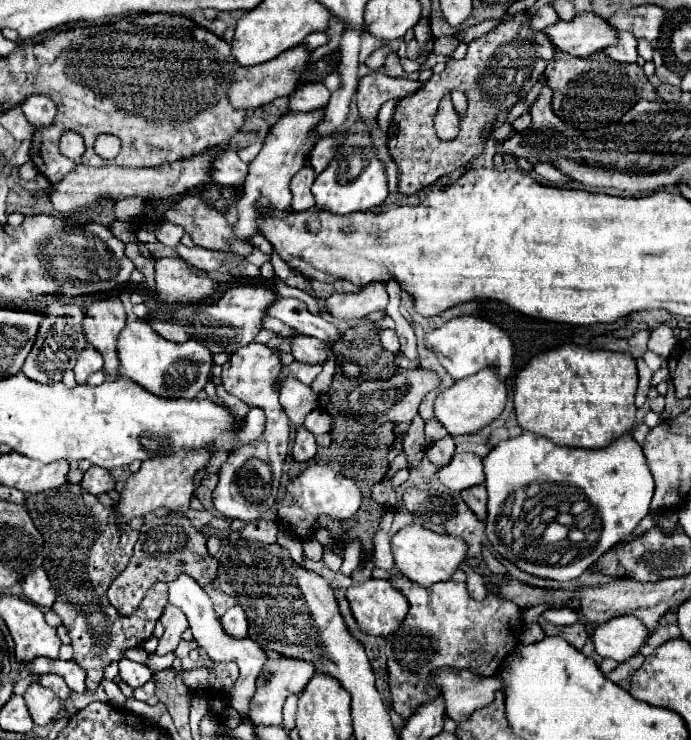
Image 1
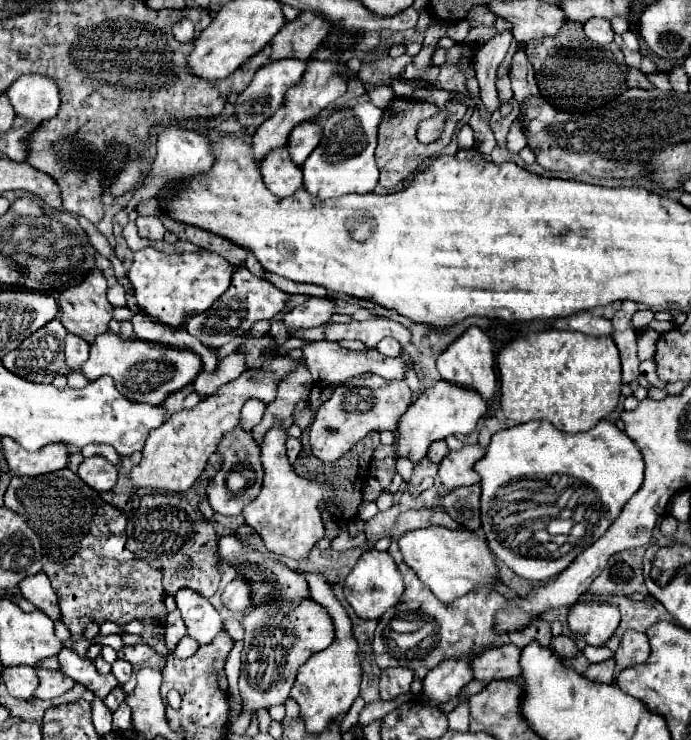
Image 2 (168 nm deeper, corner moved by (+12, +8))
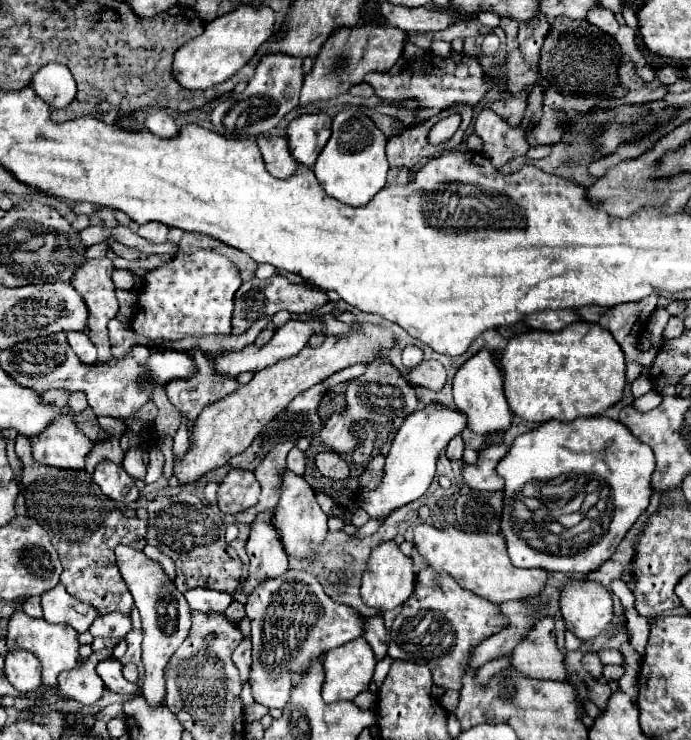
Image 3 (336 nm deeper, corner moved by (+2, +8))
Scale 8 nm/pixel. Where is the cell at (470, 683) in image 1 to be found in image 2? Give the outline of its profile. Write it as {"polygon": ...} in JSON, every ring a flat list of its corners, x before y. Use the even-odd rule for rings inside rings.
{"polygon":[[512,643,488,649,470,663,474,681,490,683,494,679,514,679,520,675,518,659,520,659,520,649]]}

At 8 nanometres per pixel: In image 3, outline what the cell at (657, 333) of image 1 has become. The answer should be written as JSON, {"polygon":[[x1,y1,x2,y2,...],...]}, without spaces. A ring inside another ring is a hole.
{"polygon":[[650,295,650,299,642,299,638,303,622,303,614,309,608,309,598,321,620,343,626,359,636,359,646,367,652,365,658,350,649,349,646,353,640,353,636,349,636,341,656,309,656,299,656,295]]}

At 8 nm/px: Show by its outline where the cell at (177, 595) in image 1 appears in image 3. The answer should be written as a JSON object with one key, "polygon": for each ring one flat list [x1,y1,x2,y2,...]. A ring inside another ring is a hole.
{"polygon":[[190,589,184,593,190,609,196,609,196,611,202,611,202,613,208,613,208,611,226,611,226,607,234,601,234,597,230,593,224,593,224,591,212,591,212,589]]}

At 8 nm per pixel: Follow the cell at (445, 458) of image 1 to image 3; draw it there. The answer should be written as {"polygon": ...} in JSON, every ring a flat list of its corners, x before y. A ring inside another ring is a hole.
{"polygon":[[456,435,446,447,446,455,448,455,448,459,458,461,458,459,462,459,462,451,464,451,464,441,460,435]]}

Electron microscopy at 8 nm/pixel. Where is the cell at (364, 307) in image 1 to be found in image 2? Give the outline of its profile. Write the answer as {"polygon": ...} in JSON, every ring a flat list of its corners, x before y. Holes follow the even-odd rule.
{"polygon":[[308,297,302,305,294,307,284,317,284,325,288,331,320,327,328,323,334,313,336,313,336,301,332,297]]}

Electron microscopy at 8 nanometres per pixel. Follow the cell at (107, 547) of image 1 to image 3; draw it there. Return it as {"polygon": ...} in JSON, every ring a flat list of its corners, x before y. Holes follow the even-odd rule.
{"polygon":[[24,435,16,437,16,455,24,463,22,483,26,485,24,497,28,505,28,515,34,517,42,527,46,527,60,555,64,567,60,583,70,595,94,605,102,615,112,611,130,615,132,595,116,567,114,547,130,545,134,549,144,549,148,523,136,517,130,519,120,511,106,511,106,505,118,503,106,499,92,477,88,477,84,471,70,471,34,463,30,439,26,439]]}

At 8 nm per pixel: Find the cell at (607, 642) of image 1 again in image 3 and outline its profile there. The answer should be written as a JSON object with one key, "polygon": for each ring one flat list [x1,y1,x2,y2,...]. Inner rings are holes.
{"polygon":[[572,579,560,589,560,611,566,629,586,641,610,627,612,595,596,581]]}

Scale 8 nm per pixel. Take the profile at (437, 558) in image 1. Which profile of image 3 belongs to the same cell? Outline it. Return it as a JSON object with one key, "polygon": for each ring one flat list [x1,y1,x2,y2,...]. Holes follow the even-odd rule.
{"polygon":[[422,523,414,529,414,543,430,567,448,571,462,589,468,589,496,605,504,601,522,601,536,597,546,585,546,571,518,569,510,563,506,553,506,539,502,533,466,533,452,527,440,531]]}

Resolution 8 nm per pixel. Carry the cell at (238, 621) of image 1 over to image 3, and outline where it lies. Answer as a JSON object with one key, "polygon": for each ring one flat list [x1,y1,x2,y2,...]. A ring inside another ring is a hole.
{"polygon":[[256,519,250,527,250,537,246,541,246,553,250,557,250,577,246,583,246,593,252,593,252,589,266,577,282,575,282,571,288,569,288,555,270,519]]}

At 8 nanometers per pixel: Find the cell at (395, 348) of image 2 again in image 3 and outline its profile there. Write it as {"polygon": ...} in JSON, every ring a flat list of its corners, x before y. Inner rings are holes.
{"polygon":[[408,345,408,347,404,349,404,353,402,353,402,363,404,363,406,369,418,367,418,363,422,363,422,359,424,359,424,353,422,353,422,349,416,347,416,345]]}

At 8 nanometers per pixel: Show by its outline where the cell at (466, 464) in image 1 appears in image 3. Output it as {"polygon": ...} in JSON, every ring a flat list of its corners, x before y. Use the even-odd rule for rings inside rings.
{"polygon":[[490,445,478,453,474,465,464,467,464,479,470,489,478,491,502,491,502,477,496,473,498,461,508,453,506,445]]}

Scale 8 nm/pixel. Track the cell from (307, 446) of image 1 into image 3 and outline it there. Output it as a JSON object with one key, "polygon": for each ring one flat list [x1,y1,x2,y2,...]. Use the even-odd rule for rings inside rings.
{"polygon":[[292,447,290,453,288,453,288,469,294,471,296,475,304,475,304,453,298,449,298,447]]}

